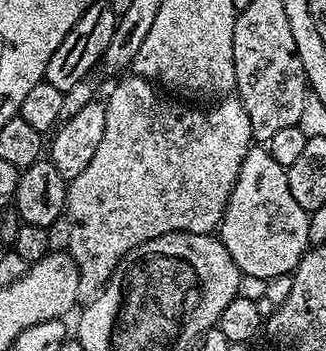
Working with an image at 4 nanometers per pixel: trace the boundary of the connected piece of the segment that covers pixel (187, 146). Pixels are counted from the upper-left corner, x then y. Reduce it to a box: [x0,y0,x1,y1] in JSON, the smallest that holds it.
[65,77,254,296]

